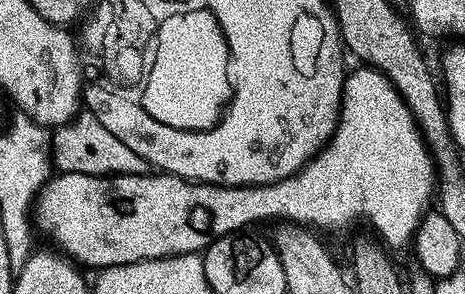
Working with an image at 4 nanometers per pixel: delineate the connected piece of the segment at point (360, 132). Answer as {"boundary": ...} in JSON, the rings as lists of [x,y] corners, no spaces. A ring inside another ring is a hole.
{"boundary":[[[361,64],[358,67],[358,70],[350,69],[345,75],[341,115],[337,118],[333,137],[298,174],[266,186],[212,186],[205,181],[189,182],[186,178],[164,172],[108,176],[58,173],[49,178],[35,199],[36,229],[50,234],[54,242],[52,245],[74,263],[96,268],[203,252],[215,240],[253,228],[249,226],[265,222],[268,218],[318,231],[341,230],[362,218],[377,229],[376,237],[386,247],[408,247],[417,225],[430,209],[429,201],[435,198],[433,155],[429,153],[413,114],[391,80],[371,66]]]}

